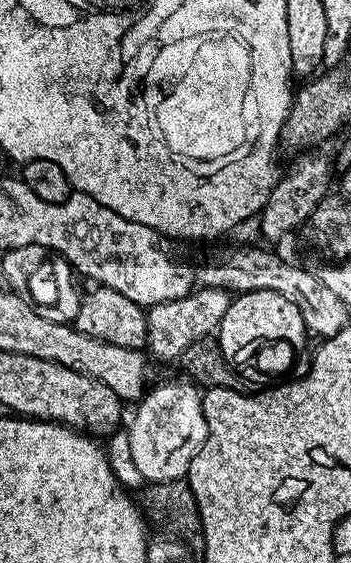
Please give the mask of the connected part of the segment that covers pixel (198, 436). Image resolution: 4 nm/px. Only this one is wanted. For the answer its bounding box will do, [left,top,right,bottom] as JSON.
[128,383,208,484]

